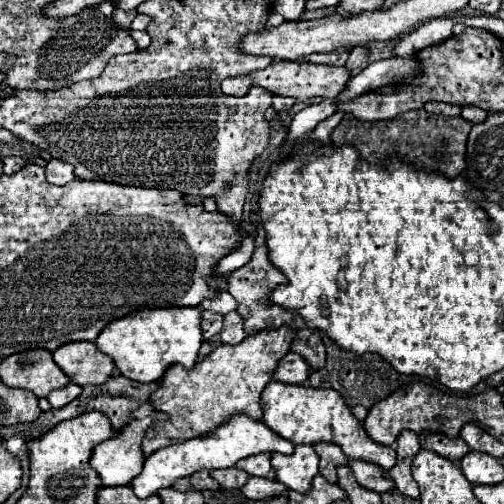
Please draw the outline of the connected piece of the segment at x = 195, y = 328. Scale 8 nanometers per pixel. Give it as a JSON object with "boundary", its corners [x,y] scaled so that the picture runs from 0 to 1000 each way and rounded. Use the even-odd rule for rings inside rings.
{"boundary":[[[393,607],[278,615],[218,639],[190,671],[190,687],[226,714],[242,746],[270,758],[310,758],[337,722],[361,722],[365,730],[385,726],[401,683],[397,639],[401,615]]]}

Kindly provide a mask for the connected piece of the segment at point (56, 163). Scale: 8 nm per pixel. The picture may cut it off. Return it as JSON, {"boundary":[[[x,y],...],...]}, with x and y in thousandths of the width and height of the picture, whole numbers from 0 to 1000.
{"boundary":[[[99,317],[91,329],[91,353],[99,365],[111,365],[111,369],[127,369],[135,361],[147,361],[151,357],[147,329],[139,329],[123,317]]]}

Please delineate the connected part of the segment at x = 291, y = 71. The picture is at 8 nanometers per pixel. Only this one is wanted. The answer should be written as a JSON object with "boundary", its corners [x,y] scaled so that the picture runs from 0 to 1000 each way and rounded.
{"boundary":[[[544,119],[532,135],[512,139],[496,151],[472,151],[472,155],[448,155],[440,163],[440,183],[456,190],[484,190],[496,167],[512,167],[544,187],[556,190],[579,190],[595,202],[619,202],[619,198],[667,198],[687,175],[698,155],[698,143],[687,131],[651,131],[651,127],[615,127],[615,123],[575,123],[575,119]]]}

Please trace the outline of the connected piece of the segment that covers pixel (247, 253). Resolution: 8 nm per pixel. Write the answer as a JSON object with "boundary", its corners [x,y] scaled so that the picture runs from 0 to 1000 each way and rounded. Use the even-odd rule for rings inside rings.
{"boundary":[[[504,460],[488,464],[488,472],[480,476],[476,492],[464,496],[464,500],[456,500],[456,504],[448,504],[448,508],[440,512],[440,520],[433,520],[429,544],[440,548],[440,544],[452,544],[460,532],[480,532],[484,524],[496,520],[500,500],[504,500]]]}

